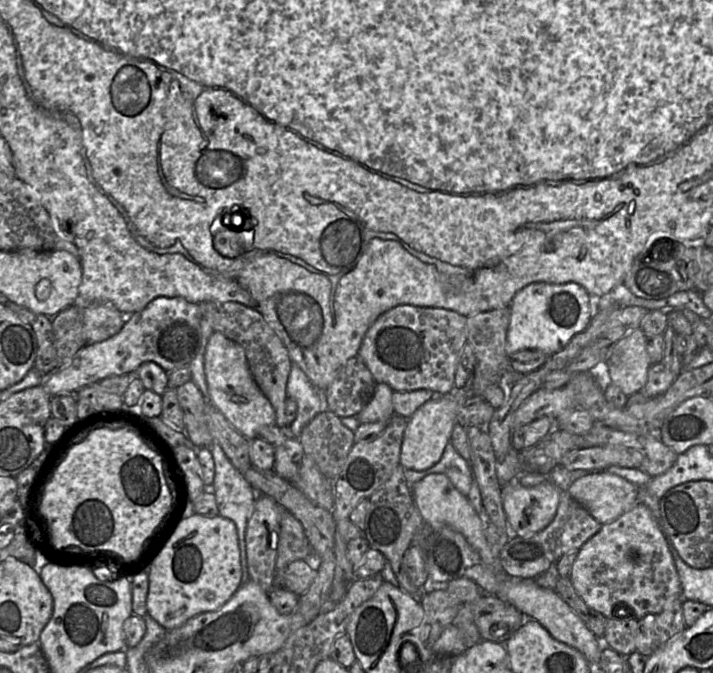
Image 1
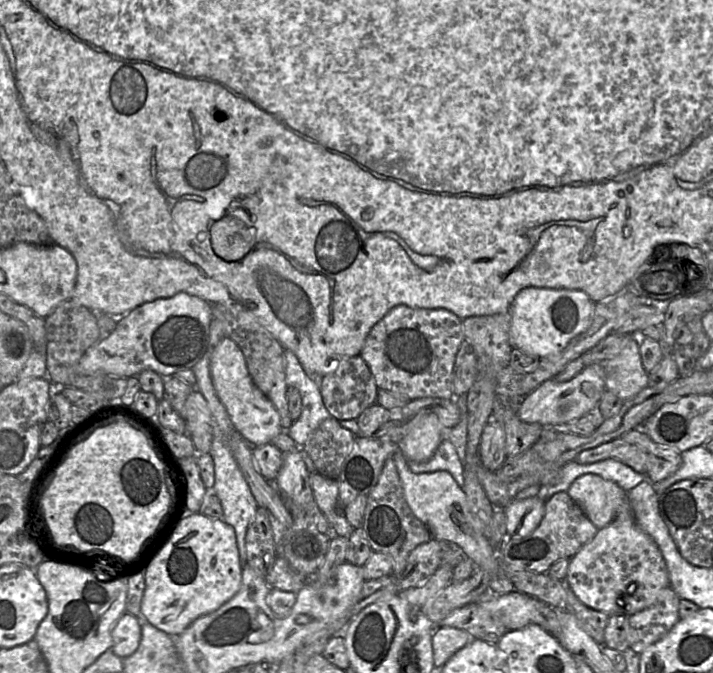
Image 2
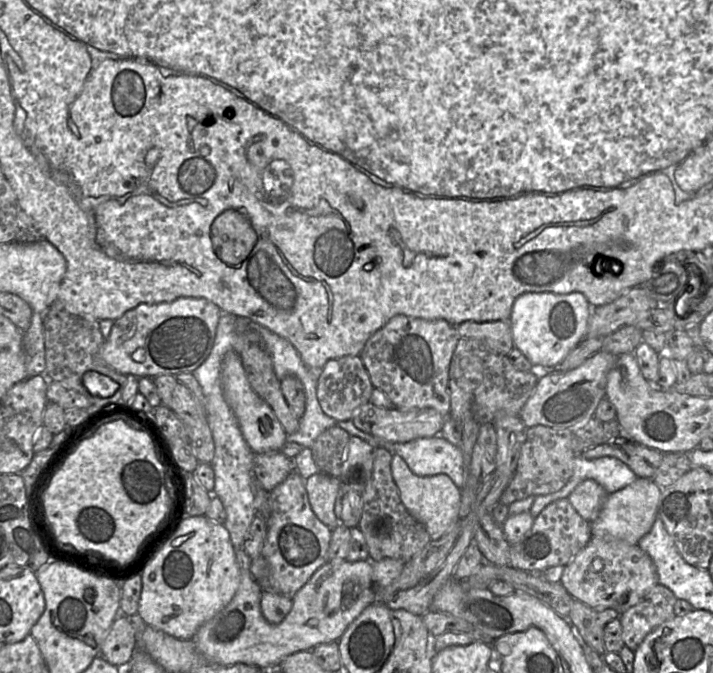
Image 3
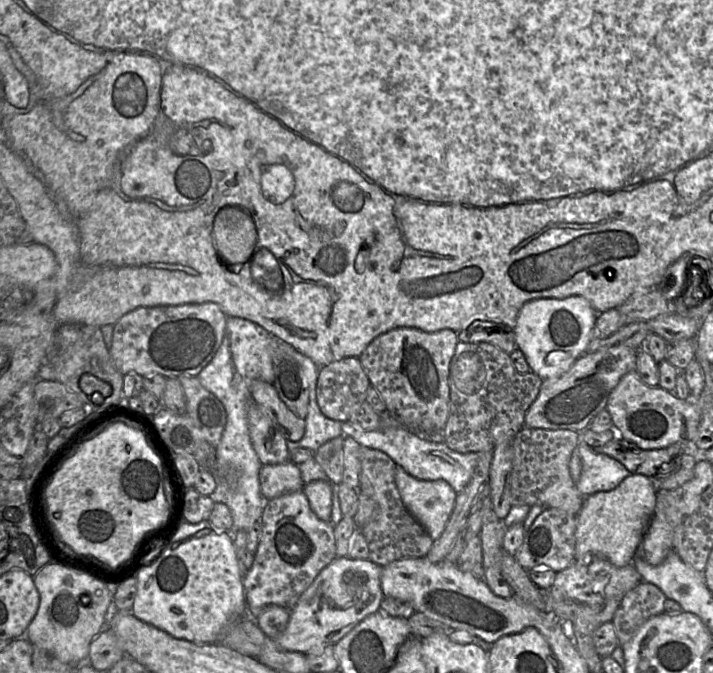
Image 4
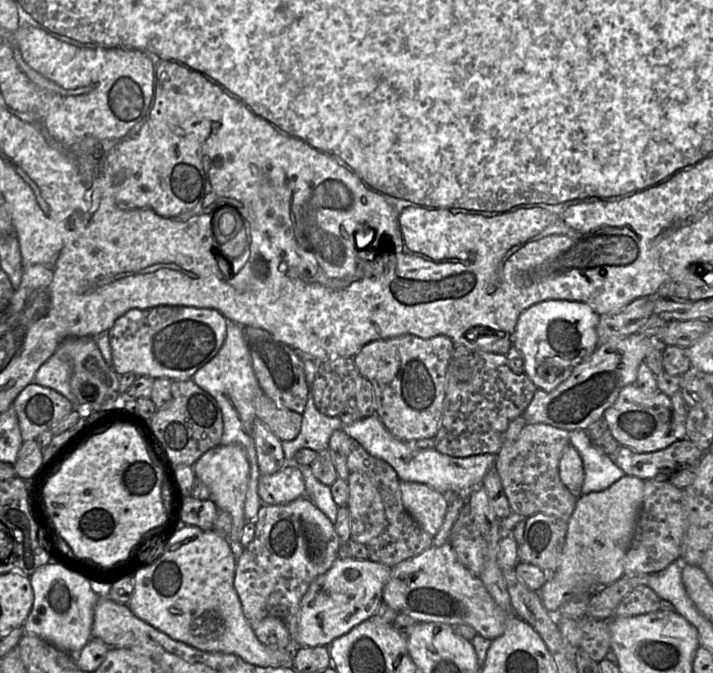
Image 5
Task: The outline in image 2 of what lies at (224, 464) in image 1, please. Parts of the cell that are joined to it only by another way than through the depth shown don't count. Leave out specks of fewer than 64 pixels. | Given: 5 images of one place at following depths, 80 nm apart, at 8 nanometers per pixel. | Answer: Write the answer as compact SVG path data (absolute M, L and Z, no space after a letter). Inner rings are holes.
M213 437L210 454L213 458L215 472L215 481L212 491L216 494L221 503L223 509L222 519L231 525L235 531L239 561L241 568L243 568L245 564L247 564L245 548L246 532L255 516L258 505L234 456L219 437Z

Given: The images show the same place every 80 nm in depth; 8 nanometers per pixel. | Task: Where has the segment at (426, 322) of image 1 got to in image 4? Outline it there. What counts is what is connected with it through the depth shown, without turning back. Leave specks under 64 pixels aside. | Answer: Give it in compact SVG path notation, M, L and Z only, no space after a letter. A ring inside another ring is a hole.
M398 327L377 336L358 357L370 384L384 401L386 411L413 433L440 434L444 429L450 405L449 368L457 342L457 332L451 329L425 332Z

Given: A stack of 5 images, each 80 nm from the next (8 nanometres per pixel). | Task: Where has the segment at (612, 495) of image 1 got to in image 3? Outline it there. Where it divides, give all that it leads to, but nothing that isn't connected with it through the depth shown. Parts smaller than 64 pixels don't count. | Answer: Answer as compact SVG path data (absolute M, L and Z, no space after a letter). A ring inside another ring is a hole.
M587 479L570 493L568 499L578 514L592 523L597 519L607 496L607 491L599 483Z

